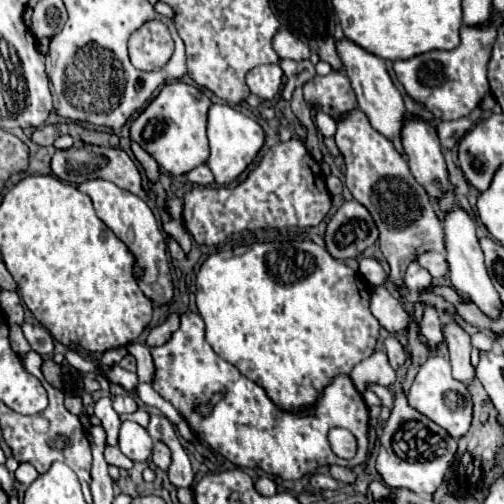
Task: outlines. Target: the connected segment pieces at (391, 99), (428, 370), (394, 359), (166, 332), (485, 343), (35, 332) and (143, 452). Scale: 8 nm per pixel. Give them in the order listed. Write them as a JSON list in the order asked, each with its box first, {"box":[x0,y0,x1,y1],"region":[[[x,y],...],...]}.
[{"box":[336,36,406,152],"region":[[[346,36],[336,40],[336,48],[338,48],[338,56],[346,68],[346,76],[352,82],[354,94],[358,98],[358,106],[360,110],[364,110],[372,122],[372,126],[384,134],[388,140],[392,140],[396,144],[396,150],[402,152],[400,148],[400,128],[404,124],[404,116],[406,116],[406,106],[404,100],[400,96],[400,92],[396,90],[396,86],[390,80],[390,74],[386,70],[386,64],[380,56],[364,50],[362,46],[358,46],[356,42],[348,40]]]},{"box":[408,356,472,440],"region":[[[432,356],[428,358],[422,368],[418,370],[412,388],[408,392],[408,402],[412,408],[416,408],[420,414],[428,416],[432,422],[442,426],[454,440],[462,438],[472,422],[472,394],[468,392],[466,384],[452,378],[450,364],[446,358]]]},{"box":[384,338,408,370],"region":[[[388,338],[388,340],[384,342],[384,350],[386,350],[386,354],[388,354],[390,364],[392,364],[394,370],[402,370],[402,368],[406,366],[406,362],[408,362],[406,348],[404,348],[396,338]]]},{"box":[146,314,180,346],"region":[[[170,314],[170,318],[168,318],[164,324],[152,328],[152,332],[148,334],[146,344],[148,344],[148,346],[162,346],[162,344],[166,344],[166,342],[172,338],[172,334],[174,334],[178,328],[180,328],[180,316],[178,316],[178,314]]]},{"box":[472,330,494,350],"region":[[[480,330],[476,334],[472,334],[472,346],[478,350],[490,350],[494,344],[494,336],[486,330]]]},{"box":[22,322,54,356],"region":[[[24,322],[24,324],[22,324],[22,332],[24,332],[28,344],[32,346],[32,350],[40,352],[42,356],[54,352],[54,340],[52,340],[52,336],[50,336],[50,332],[48,332],[46,328]]]},{"box":[118,420,152,462],"region":[[[128,420],[122,422],[118,446],[132,462],[146,462],[152,454],[150,434],[140,424],[128,422]]]}]

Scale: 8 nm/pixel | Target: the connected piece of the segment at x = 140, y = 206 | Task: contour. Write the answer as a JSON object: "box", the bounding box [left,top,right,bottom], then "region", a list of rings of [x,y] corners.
{"box":[78,180,174,306],"region":[[[90,180],[78,186],[80,192],[88,194],[92,198],[92,204],[96,208],[98,218],[128,246],[128,250],[134,256],[134,276],[142,288],[142,292],[154,302],[154,306],[168,304],[174,296],[174,284],[170,278],[168,258],[166,258],[166,242],[162,236],[162,230],[148,208],[148,204],[138,198],[136,194],[118,188],[116,184],[108,180]]]}

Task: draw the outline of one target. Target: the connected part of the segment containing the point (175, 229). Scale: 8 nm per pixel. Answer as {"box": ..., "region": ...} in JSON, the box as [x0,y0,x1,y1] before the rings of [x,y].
{"box":[162,219,192,255],"region":[[[173,219],[169,222],[163,223],[162,228],[179,243],[186,255],[190,252],[192,247],[192,238],[184,228],[182,220]]]}

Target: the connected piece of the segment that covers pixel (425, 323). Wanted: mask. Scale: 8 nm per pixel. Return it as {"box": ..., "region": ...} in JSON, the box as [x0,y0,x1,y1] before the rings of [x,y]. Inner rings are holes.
{"box":[421,305,443,347],"region":[[[427,305],[422,319],[421,333],[428,340],[430,347],[434,347],[443,340],[439,311],[433,305]]]}

